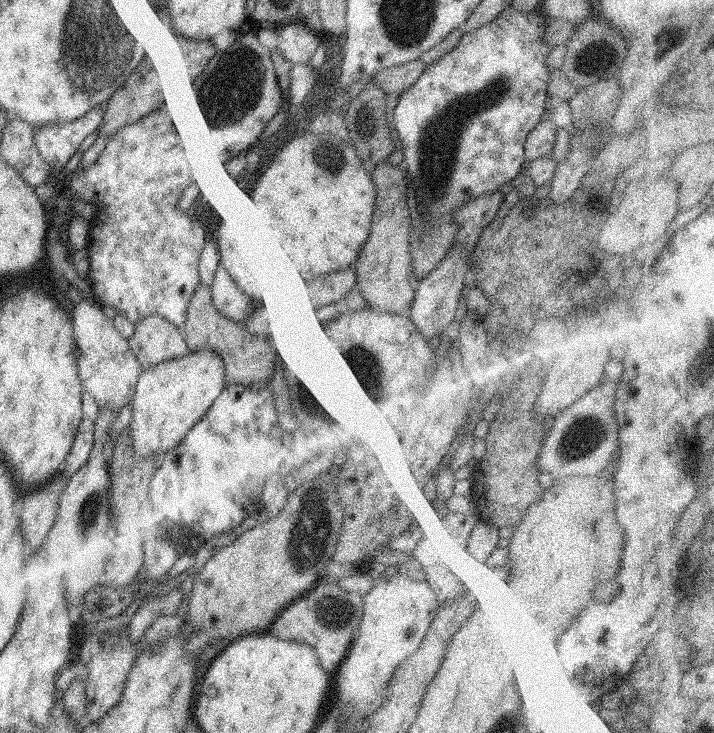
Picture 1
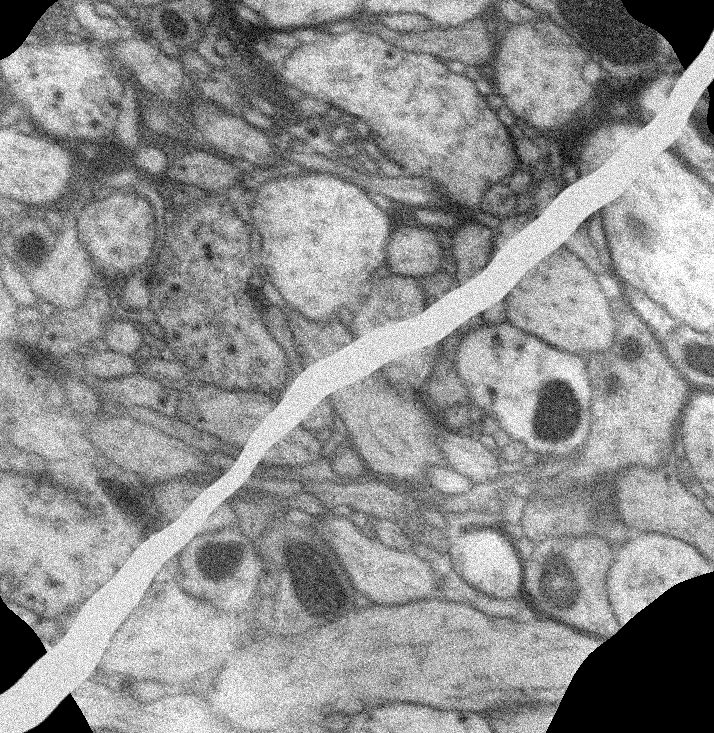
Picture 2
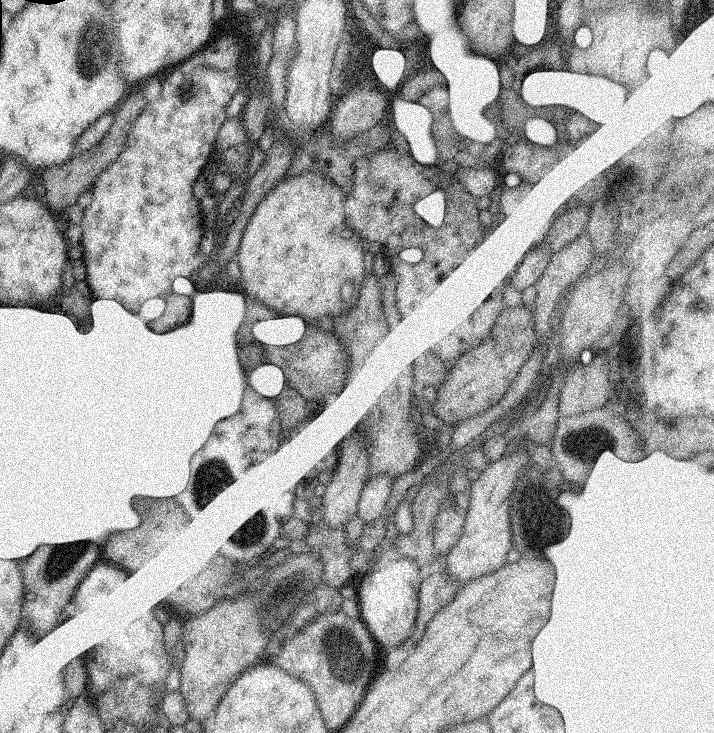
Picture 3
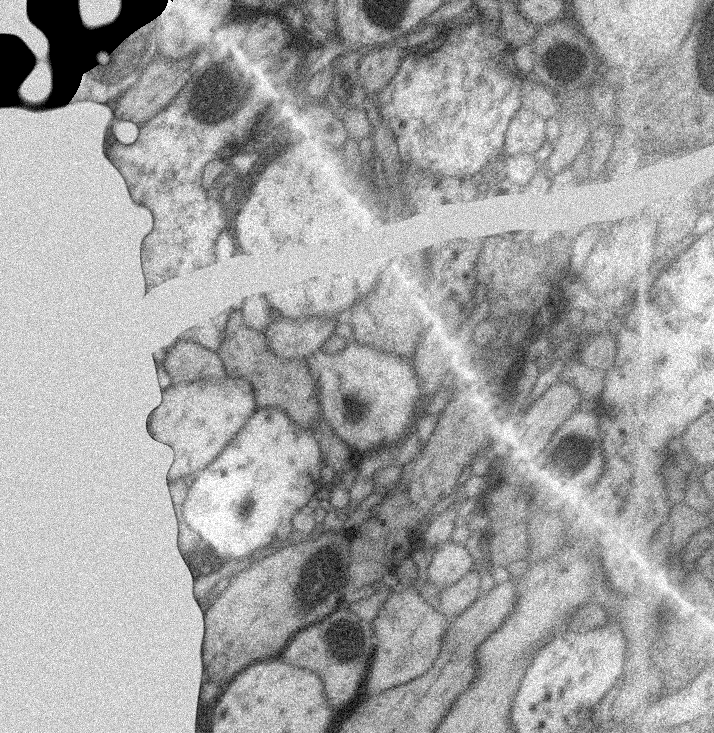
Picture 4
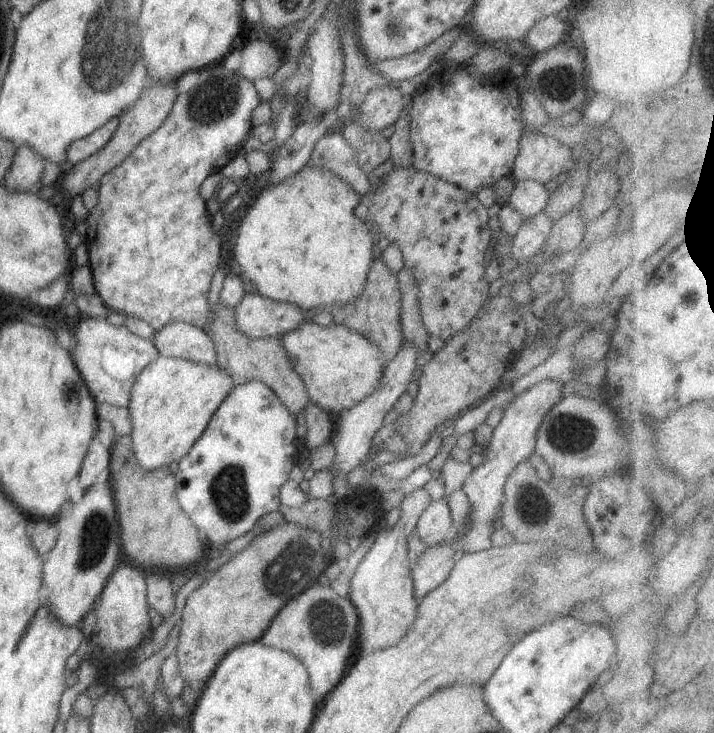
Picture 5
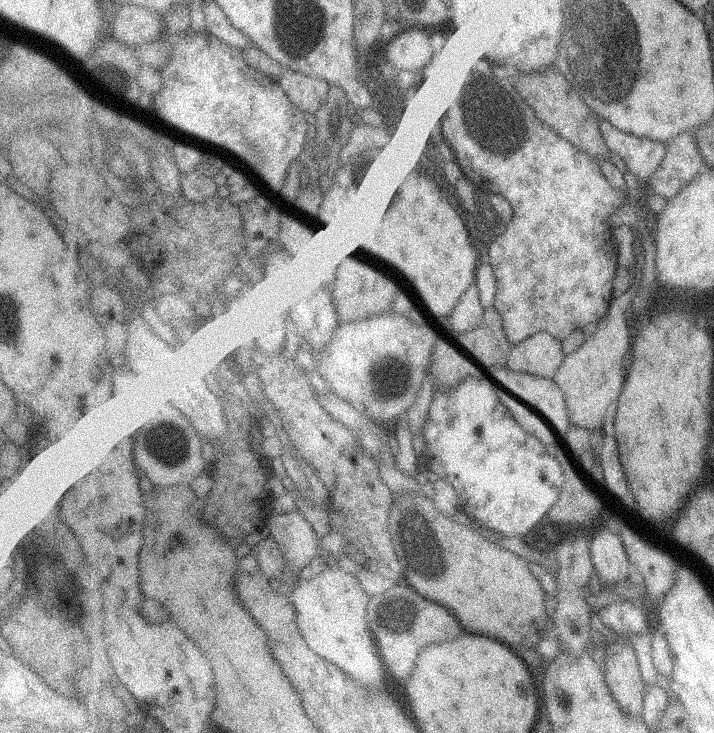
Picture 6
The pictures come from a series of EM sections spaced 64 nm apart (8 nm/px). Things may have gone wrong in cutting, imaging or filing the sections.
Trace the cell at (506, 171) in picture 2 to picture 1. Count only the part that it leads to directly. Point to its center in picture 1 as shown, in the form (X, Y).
(144, 255)

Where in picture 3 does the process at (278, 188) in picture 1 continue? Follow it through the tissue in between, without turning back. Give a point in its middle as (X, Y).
(300, 257)

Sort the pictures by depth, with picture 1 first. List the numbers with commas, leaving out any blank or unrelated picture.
1, 6, 4, 5, 3, 2

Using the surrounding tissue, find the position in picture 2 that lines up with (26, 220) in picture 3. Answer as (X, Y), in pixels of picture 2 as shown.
(516, 45)

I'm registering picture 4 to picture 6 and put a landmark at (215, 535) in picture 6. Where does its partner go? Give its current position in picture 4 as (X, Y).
(526, 560)

